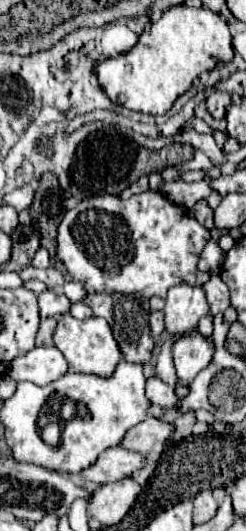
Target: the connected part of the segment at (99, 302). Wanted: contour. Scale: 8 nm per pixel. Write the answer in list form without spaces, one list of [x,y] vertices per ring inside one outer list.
[[[98,292],[98,294],[92,294],[84,300],[94,316],[102,316],[108,320],[110,328],[112,328],[112,334],[120,346],[120,352],[122,352],[122,358],[126,362],[148,362],[150,356],[152,356],[152,348],[154,348],[154,342],[152,342],[152,336],[150,336],[150,304],[148,304],[148,298],[144,296],[134,296],[134,294],[104,294],[104,292]]]

